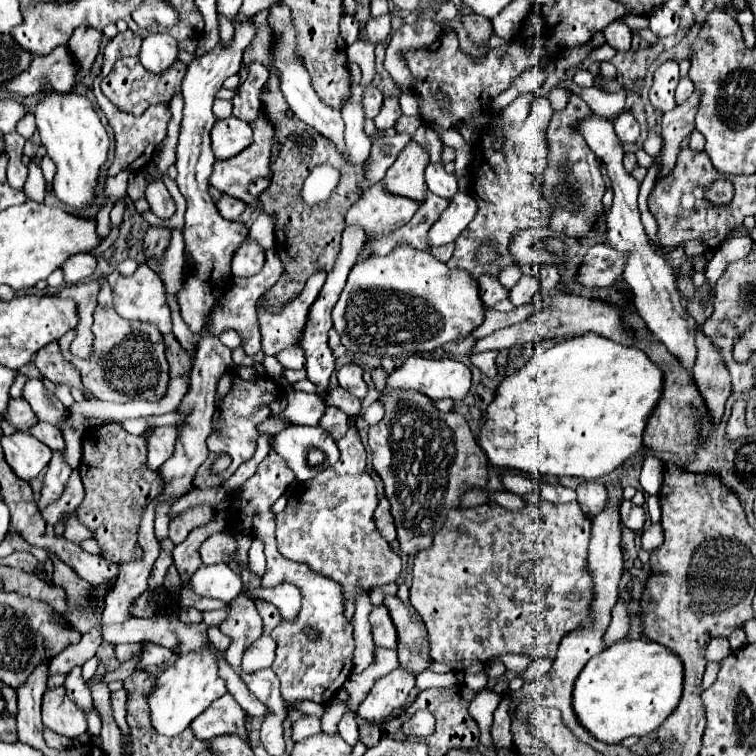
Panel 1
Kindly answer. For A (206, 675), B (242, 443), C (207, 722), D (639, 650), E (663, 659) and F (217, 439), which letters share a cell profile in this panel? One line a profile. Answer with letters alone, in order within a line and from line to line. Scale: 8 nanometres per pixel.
A
B F
C
D E

